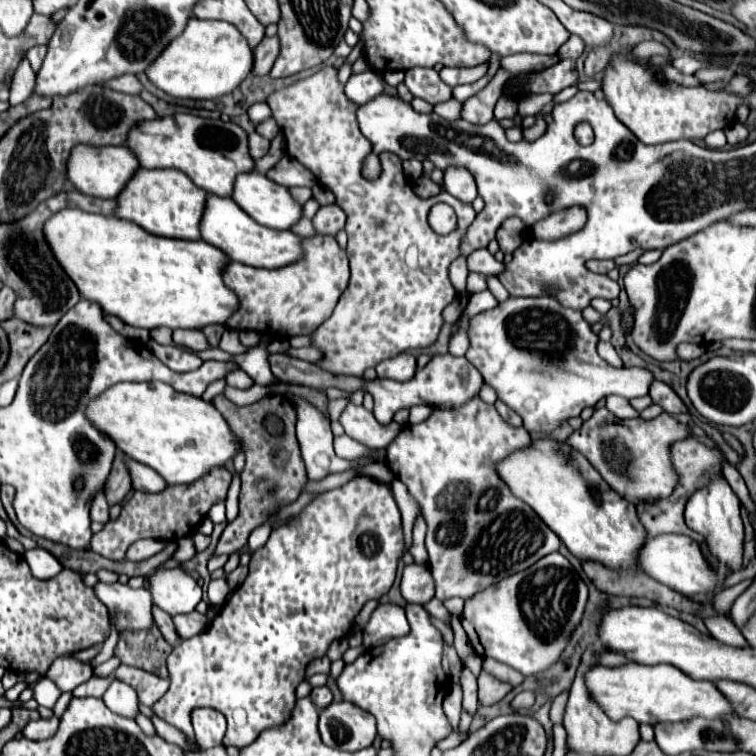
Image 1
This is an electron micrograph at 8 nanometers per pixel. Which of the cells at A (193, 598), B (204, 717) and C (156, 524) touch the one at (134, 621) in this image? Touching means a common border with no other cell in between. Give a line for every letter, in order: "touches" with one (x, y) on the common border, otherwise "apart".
A: touches (150, 596)
B: apart
C: apart

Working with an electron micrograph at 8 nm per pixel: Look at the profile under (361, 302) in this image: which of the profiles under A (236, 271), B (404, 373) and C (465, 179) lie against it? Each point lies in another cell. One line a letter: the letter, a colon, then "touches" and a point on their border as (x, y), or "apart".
A: touches (340, 295)
B: touches (393, 357)
C: touches (457, 197)

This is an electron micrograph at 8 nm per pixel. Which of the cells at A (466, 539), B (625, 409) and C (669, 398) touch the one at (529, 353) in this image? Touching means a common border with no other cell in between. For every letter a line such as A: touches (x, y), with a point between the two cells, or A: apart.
A: touches (528, 431)
B: touches (624, 397)
C: touches (649, 386)

